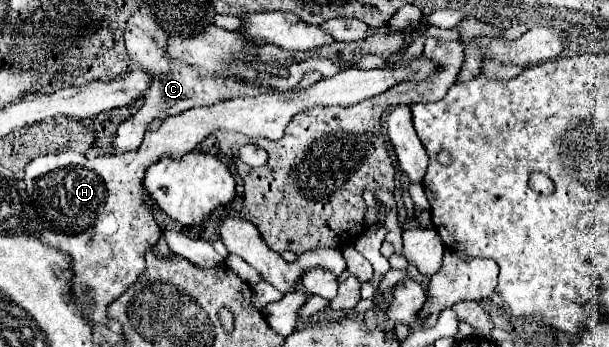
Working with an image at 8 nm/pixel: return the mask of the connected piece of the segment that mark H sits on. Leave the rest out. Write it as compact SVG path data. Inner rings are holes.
M420 55L418 59L412 59L412 61L398 61L390 67L384 67L384 69L368 69L368 71L344 69L334 77L318 81L310 89L302 89L296 93L264 93L258 97L240 97L240 99L222 101L222 103L216 103L210 107L188 109L180 115L164 119L156 131L148 131L142 145L130 153L102 155L102 157L94 157L94 159L88 159L86 155L76 153L76 151L40 155L28 163L24 179L26 179L26 193L30 195L32 205L38 211L40 221L46 227L46 231L42 233L42 241L46 245L58 245L58 249L72 255L74 275L76 275L72 281L74 297L78 301L82 301L82 297L88 291L94 295L94 309L90 311L90 319L94 319L98 313L106 315L106 307L114 299L118 299L128 287L132 287L134 281L138 279L138 275L146 269L146 263L144 263L146 247L150 249L152 245L156 245L162 235L160 227L152 219L150 207L146 205L146 191L142 189L142 179L144 179L146 169L150 165L154 165L158 159L162 159L162 157L180 159L184 153L194 151L208 135L212 135L218 129L242 133L248 137L280 139L284 135L284 129L290 123L290 119L304 109L310 109L314 105L354 105L354 103L360 103L368 97L380 95L386 89L390 89L402 81L426 81L426 77L430 77L430 73L434 73L434 61L430 61L424 55Z

